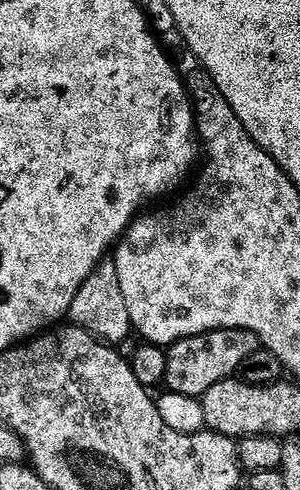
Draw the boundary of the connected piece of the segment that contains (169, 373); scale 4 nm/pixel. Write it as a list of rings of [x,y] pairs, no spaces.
[[[209,332],[205,336],[191,336],[188,340],[170,345],[166,353],[166,391],[176,392],[181,396],[202,398],[216,384],[232,379],[248,359],[247,344],[238,338],[243,339],[230,332]]]

